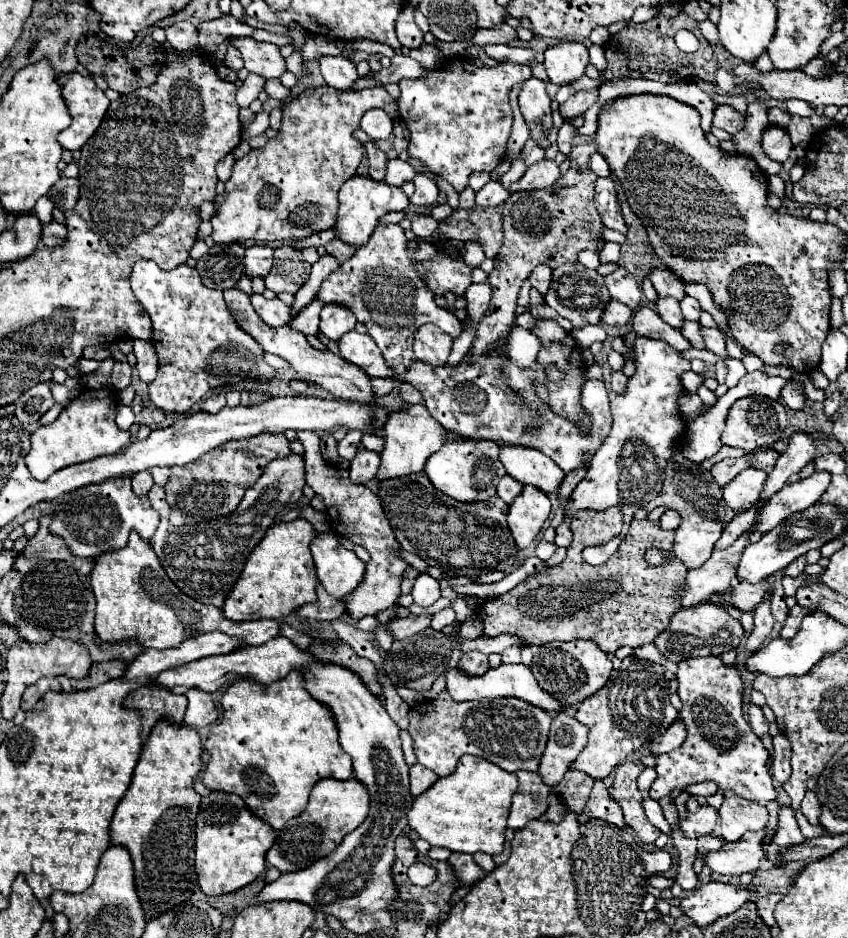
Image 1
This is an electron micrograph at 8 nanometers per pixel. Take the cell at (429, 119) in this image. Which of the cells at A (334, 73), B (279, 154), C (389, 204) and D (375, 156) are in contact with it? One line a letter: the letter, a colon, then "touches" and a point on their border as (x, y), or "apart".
A: apart
B: touches (398, 108)
C: apart
D: apart

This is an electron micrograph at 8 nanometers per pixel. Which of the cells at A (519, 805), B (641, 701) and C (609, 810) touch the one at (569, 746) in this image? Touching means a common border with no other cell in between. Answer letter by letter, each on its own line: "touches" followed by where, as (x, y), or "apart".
A: touches (543, 780)
B: touches (586, 736)
C: apart

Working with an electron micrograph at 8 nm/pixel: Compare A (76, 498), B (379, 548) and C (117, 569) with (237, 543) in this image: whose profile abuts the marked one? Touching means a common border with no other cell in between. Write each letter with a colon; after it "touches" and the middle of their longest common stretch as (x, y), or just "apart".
A: touches (157, 511)
B: touches (304, 470)
C: touches (175, 584)

